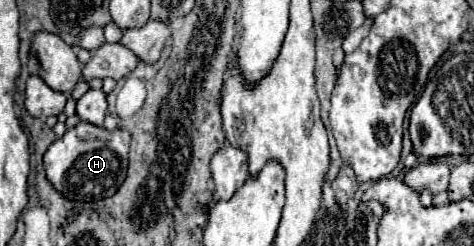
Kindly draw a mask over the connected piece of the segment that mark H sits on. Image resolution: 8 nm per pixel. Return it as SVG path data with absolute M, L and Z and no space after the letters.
M79 122L75 128L69 128L61 138L57 138L45 152L43 162L47 178L69 200L93 202L107 198L117 192L127 176L129 142L131 134L127 130L105 130L89 122Z

